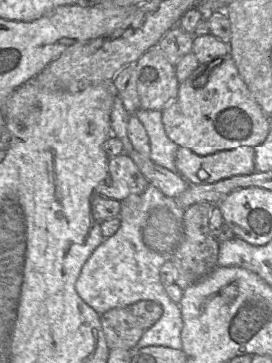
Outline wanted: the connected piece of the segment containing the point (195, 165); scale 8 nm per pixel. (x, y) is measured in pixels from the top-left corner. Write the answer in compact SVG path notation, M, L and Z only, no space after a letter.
M250 146L199 156L185 147L178 147L176 172L189 184L211 184L233 176L255 171L255 152Z

